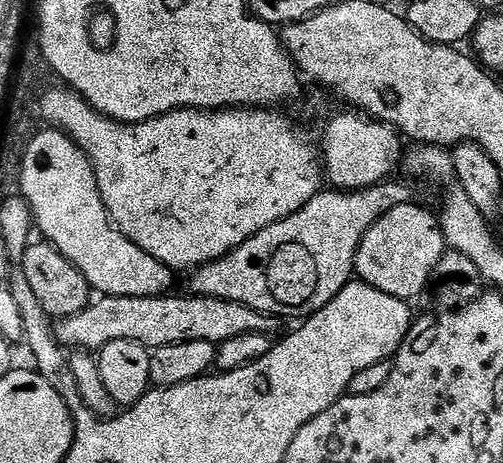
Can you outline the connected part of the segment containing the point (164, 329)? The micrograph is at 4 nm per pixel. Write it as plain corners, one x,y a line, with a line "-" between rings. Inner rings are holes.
104,295
95,298
86,308
75,315
61,316
54,323
54,335
66,349
85,349
91,353
101,351
108,341
136,341
148,348
164,345
180,345
184,341
208,341
215,345
224,341
232,341
232,337
244,337
244,333
264,333
274,337
279,334
283,320
273,315
265,315
263,311
252,309
248,305
240,305
240,301
224,301
207,295
153,295
152,297
120,297

